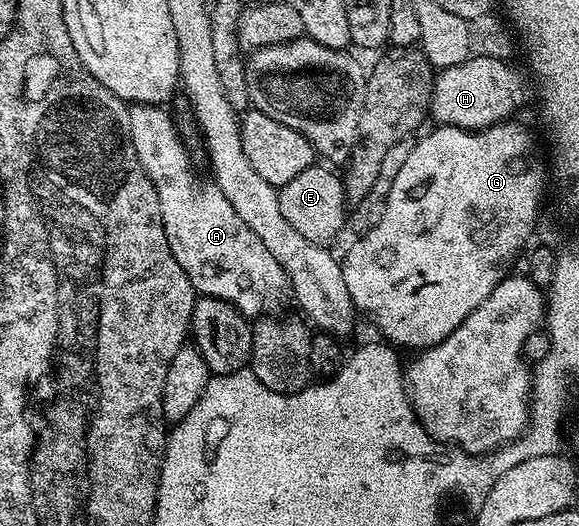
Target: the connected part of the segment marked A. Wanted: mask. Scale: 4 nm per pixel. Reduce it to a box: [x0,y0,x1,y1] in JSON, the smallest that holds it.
[128,105,290,319]

